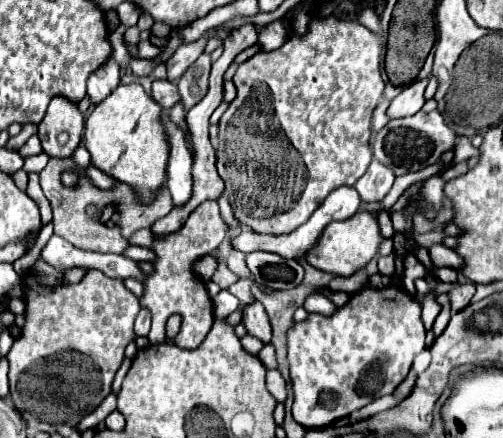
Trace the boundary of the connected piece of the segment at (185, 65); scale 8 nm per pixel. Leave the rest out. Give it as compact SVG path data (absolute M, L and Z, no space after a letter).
M202 36L200 40L192 42L192 44L182 44L182 46L166 60L166 68L168 68L166 80L176 82L176 80L196 62L196 58L204 52L206 42L208 42L208 36Z

